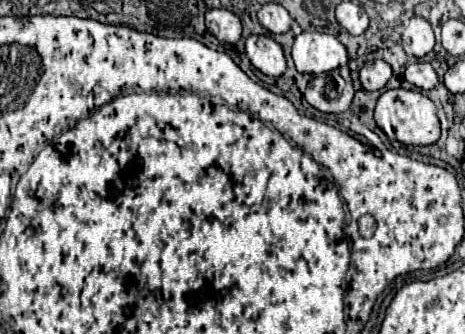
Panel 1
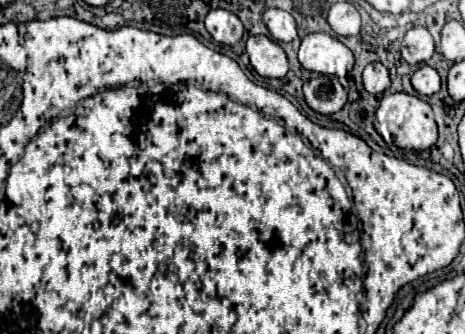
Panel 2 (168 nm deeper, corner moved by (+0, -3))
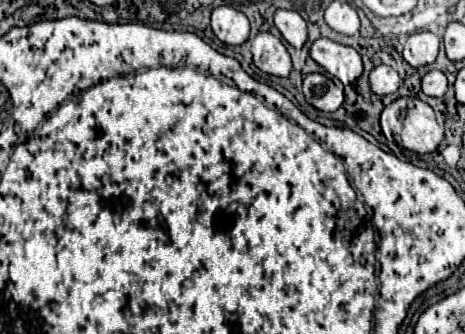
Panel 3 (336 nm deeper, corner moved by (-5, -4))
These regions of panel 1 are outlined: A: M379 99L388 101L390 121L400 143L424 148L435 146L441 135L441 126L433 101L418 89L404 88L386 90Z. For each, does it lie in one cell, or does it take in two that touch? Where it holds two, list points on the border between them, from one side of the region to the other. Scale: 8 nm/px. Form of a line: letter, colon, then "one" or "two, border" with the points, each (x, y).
A: one

